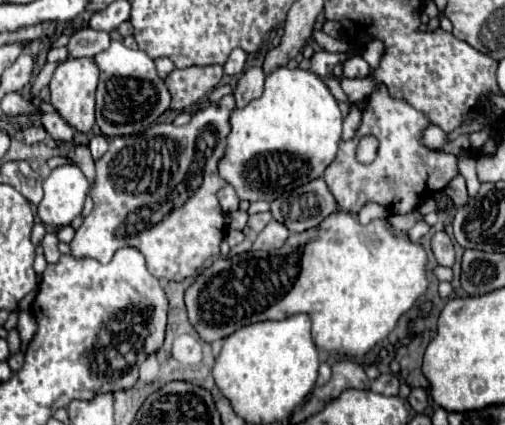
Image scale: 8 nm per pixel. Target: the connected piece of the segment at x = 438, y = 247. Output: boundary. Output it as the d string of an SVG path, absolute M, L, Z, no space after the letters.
M437 231L433 235L431 249L433 249L433 255L435 255L435 259L437 259L439 265L453 267L453 263L455 263L455 249L453 249L451 237L445 231Z

